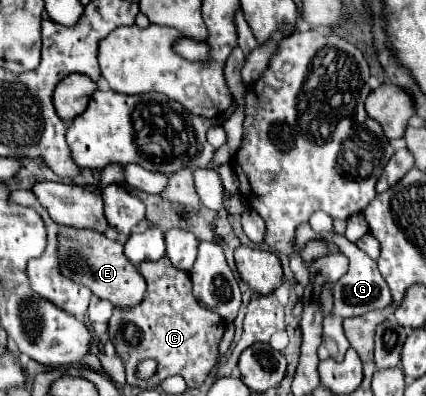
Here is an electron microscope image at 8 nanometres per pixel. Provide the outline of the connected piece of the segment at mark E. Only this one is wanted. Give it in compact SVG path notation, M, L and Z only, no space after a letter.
M61 227L59 263L63 275L69 275L73 281L89 287L99 299L113 303L113 307L135 307L145 299L145 279L139 269L125 259L123 245L97 231L73 231L69 227Z

